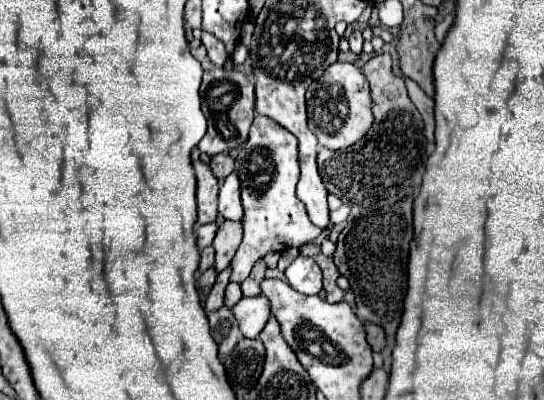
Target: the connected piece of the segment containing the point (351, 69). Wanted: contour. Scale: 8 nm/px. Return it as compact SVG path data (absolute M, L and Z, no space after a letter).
M332 63L324 75L314 81L306 93L308 125L320 145L328 149L346 149L360 141L370 129L374 117L370 111L370 91L364 73L354 63Z

